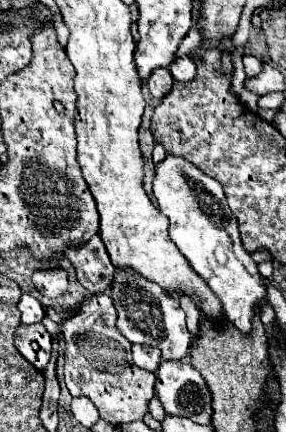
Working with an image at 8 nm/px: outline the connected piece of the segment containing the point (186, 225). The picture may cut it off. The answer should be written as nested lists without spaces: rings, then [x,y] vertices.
[[[164,158],[164,162],[156,166],[154,196],[158,200],[158,208],[170,220],[170,238],[186,256],[190,266],[222,300],[226,320],[242,334],[250,334],[252,316],[256,314],[254,308],[262,308],[268,300],[268,288],[256,262],[242,248],[238,222],[226,202],[220,182],[206,176],[184,158]]]

